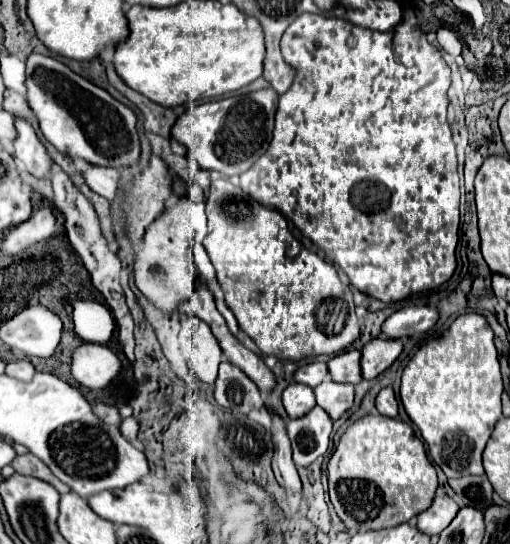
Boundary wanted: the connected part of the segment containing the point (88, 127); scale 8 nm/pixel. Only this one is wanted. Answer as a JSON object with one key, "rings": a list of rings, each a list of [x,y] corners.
{"rings":[[[41,54],[29,56],[25,86],[29,106],[39,120],[43,136],[61,154],[107,168],[131,168],[139,164],[141,144],[137,118],[131,108],[115,100],[107,90],[77,76],[59,60]]]}

